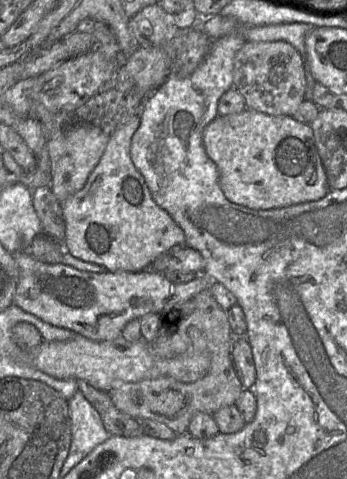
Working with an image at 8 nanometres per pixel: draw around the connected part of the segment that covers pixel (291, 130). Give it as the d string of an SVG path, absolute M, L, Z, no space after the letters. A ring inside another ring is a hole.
M247 108L236 114L218 115L205 127L202 141L207 155L217 165L225 196L237 205L270 210L316 201L330 191L310 124L298 122L292 116L271 116Z

